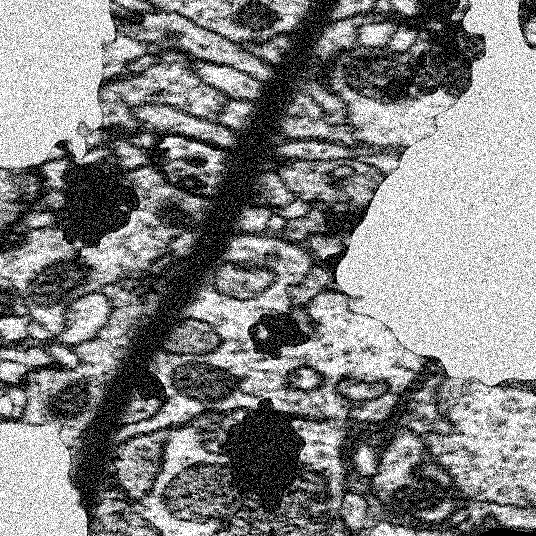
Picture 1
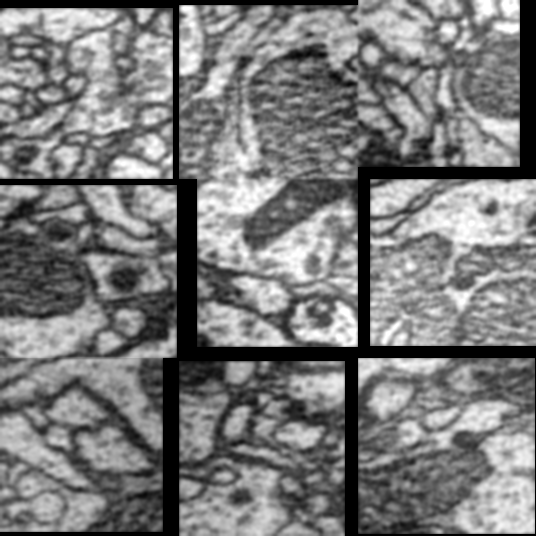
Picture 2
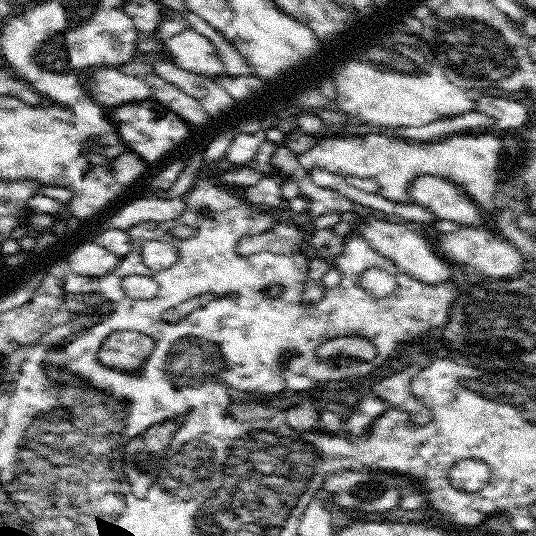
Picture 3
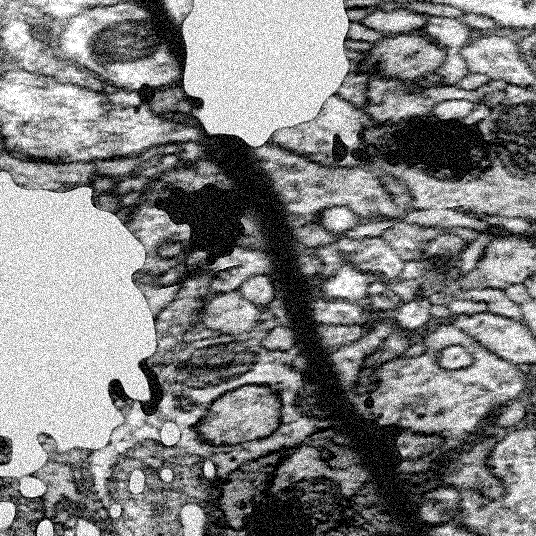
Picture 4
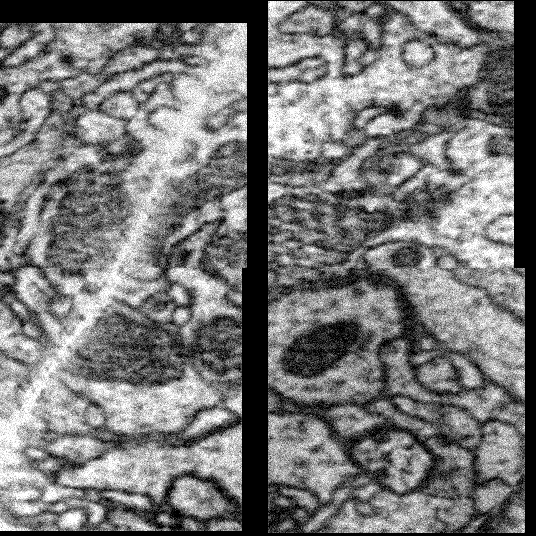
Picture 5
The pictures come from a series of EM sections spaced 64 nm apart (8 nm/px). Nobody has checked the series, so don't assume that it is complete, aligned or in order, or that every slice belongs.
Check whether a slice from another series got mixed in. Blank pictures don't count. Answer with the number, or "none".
none

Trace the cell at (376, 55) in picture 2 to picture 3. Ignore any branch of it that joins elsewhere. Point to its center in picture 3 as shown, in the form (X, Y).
(234, 62)

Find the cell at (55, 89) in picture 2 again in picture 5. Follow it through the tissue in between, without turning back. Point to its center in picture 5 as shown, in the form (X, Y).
(15, 35)

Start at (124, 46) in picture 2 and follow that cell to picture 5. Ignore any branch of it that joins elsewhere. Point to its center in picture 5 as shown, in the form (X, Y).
(366, 493)

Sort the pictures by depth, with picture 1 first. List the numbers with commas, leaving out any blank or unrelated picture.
1, 4, 3, 5, 2

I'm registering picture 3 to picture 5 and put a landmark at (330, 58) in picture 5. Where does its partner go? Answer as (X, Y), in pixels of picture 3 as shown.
(293, 280)

